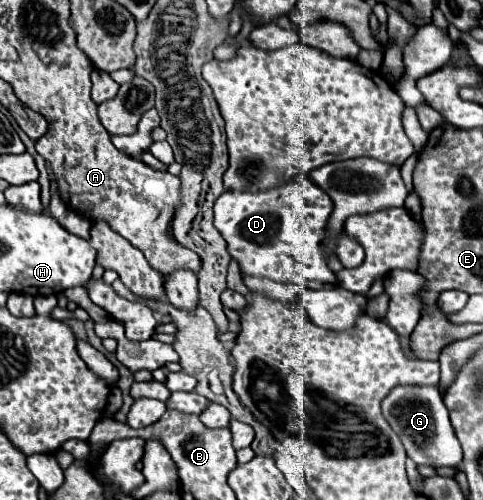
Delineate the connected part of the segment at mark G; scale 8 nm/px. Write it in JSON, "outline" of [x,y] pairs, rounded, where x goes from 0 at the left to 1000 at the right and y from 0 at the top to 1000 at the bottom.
{"outline":[[[822,772],[793,800],[793,832],[810,856],[830,868],[830,884],[843,900],[843,912],[859,928],[905,932],[950,932],[954,928],[954,892],[938,872],[925,816],[917,808],[917,788],[909,772]]]}

